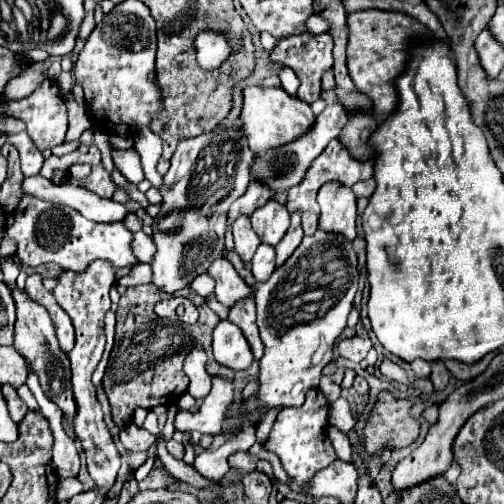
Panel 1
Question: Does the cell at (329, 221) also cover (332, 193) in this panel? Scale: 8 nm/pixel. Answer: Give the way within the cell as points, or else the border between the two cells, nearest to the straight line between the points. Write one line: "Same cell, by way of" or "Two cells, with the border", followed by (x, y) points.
Same cell, by way of (328, 209)

